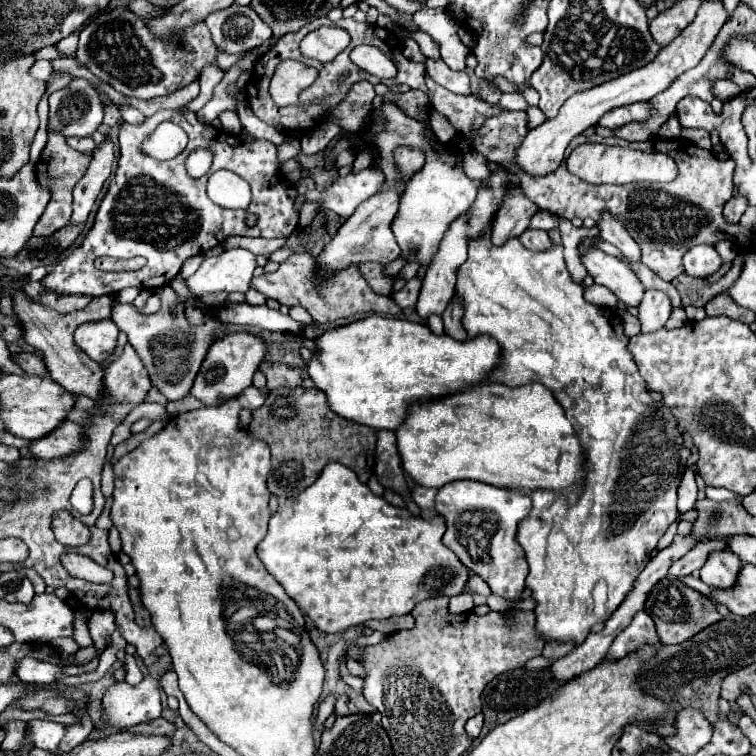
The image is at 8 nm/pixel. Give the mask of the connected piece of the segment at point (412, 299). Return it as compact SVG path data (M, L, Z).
M413 278L405 284L403 290L399 292L393 292L393 300L399 308L409 308L409 306L415 306L417 302L417 294L419 294L419 288L421 288L421 280L419 278Z

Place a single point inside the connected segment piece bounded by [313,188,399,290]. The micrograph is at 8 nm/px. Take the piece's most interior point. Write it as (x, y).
(365, 235)

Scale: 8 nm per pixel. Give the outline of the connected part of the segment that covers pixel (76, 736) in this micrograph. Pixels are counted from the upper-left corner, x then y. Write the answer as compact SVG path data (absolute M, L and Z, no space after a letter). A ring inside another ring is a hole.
M81 718L81 724L73 724L73 726L67 726L67 734L65 738L61 740L61 746L59 746L59 752L65 754L69 750L73 750L77 744L81 744L93 730L93 722L89 718Z

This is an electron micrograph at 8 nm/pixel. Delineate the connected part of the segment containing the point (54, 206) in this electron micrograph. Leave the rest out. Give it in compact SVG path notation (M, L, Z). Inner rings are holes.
M57 132L49 134L49 142L41 152L41 158L35 166L35 172L37 172L37 182L51 192L51 202L47 204L47 210L43 212L43 216L39 218L39 222L35 226L35 232L33 232L35 236L51 236L57 230L61 230L63 226L67 226L67 222L71 220L71 214L73 214L71 190L73 190L75 182L85 174L89 160L91 160L91 154L81 154L81 152L69 148L61 134L57 134Z

